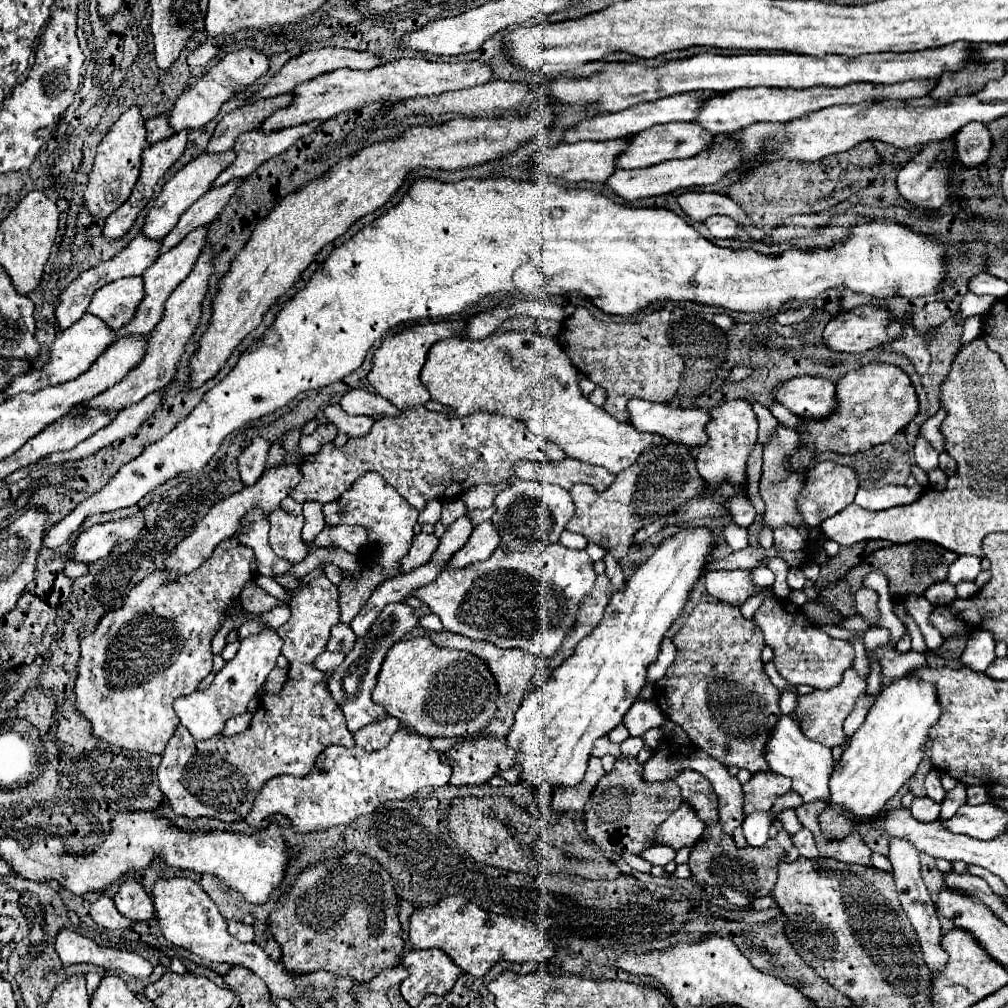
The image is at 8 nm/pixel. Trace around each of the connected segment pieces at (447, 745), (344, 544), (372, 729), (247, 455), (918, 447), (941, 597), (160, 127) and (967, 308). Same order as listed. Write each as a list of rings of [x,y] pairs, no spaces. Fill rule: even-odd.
[[[436,738],[436,740],[432,740],[430,742],[430,750],[434,750],[434,752],[438,752],[438,754],[446,754],[454,744],[458,744],[462,738]]]
[[[334,526],[322,528],[322,532],[312,540],[314,548],[342,548],[350,554],[358,554],[368,544],[366,532],[358,526]]]
[[[390,716],[382,722],[376,722],[374,726],[366,726],[366,730],[358,730],[358,734],[354,734],[354,742],[366,752],[376,752],[390,742],[392,734],[398,730],[398,724],[400,722]]]
[[[256,436],[256,438],[252,438],[250,446],[238,456],[240,478],[246,486],[252,486],[262,476],[262,472],[266,468],[268,448],[270,448],[270,444],[264,438]]]
[[[918,436],[916,442],[914,442],[914,458],[916,458],[916,464],[924,470],[924,472],[930,472],[934,468],[938,468],[938,452],[932,448],[932,444]]]
[[[938,582],[930,586],[930,590],[926,590],[924,598],[934,606],[944,606],[956,600],[956,588],[950,582]]]
[[[156,116],[156,118],[150,118],[146,120],[146,132],[148,132],[148,142],[154,144],[162,138],[168,138],[174,130],[170,130],[170,124],[168,124],[168,118],[166,116]]]
[[[966,292],[964,298],[962,298],[962,302],[960,302],[956,320],[966,320],[966,318],[976,316],[976,314],[986,314],[986,310],[990,310],[990,306],[992,306],[994,302],[996,302],[996,298],[990,298],[990,296],[978,296],[978,294]]]

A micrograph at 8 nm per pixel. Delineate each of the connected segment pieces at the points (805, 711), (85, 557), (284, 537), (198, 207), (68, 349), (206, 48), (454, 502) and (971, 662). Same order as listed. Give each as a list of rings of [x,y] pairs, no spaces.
[[[850,668],[838,686],[834,686],[830,690],[816,690],[810,696],[798,696],[798,704],[796,704],[794,714],[798,714],[798,726],[800,726],[802,734],[806,738],[812,738],[814,742],[828,746],[828,748],[834,748],[834,746],[844,748],[846,746],[846,734],[842,730],[842,722],[852,712],[856,698],[864,690],[866,690],[866,680],[860,678],[854,668]]]
[[[136,514],[116,522],[112,520],[106,524],[98,524],[80,532],[72,544],[70,560],[86,564],[86,562],[96,562],[100,558],[106,558],[106,554],[110,554],[114,544],[122,540],[134,540],[142,528],[142,522],[144,522],[142,514]]]
[[[274,510],[270,516],[270,546],[272,550],[292,562],[298,564],[306,558],[308,548],[304,546],[300,532],[304,526],[304,516],[288,516],[284,510]]]
[[[228,182],[222,188],[212,188],[208,190],[202,198],[198,198],[178,220],[178,224],[170,230],[170,234],[166,234],[166,238],[162,238],[162,250],[168,252],[172,246],[176,246],[186,234],[190,234],[192,230],[210,224],[220,210],[226,206],[226,202],[230,200],[230,196],[236,192],[238,182]]]
[[[84,314],[80,318],[80,322],[76,322],[68,330],[64,330],[48,346],[48,354],[50,354],[48,362],[38,370],[30,370],[26,374],[12,378],[12,382],[4,388],[4,396],[12,398],[20,392],[36,392],[36,390],[42,390],[46,386],[56,386],[60,382],[68,382],[68,380],[78,378],[80,374],[84,374],[94,364],[94,360],[110,346],[112,340],[114,340],[114,330],[110,330],[104,322],[100,322],[100,318],[94,318],[92,314]]]
[[[206,42],[206,44],[200,44],[198,48],[194,48],[194,50],[188,54],[186,62],[188,62],[188,66],[192,66],[192,68],[196,68],[196,66],[202,68],[202,66],[208,66],[208,64],[214,60],[216,52],[218,52],[218,48],[216,48],[214,44]]]
[[[452,498],[450,502],[444,502],[442,504],[442,524],[444,524],[444,528],[448,528],[462,514],[466,514],[466,506],[460,498]]]
[[[972,632],[964,654],[960,656],[960,662],[964,668],[972,672],[984,672],[992,660],[994,660],[994,638],[986,632]]]

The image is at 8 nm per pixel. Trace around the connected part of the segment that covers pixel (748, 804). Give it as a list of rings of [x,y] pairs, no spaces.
[[[758,772],[742,786],[744,788],[744,812],[752,814],[756,810],[768,810],[790,790],[790,778],[778,776],[774,772]]]

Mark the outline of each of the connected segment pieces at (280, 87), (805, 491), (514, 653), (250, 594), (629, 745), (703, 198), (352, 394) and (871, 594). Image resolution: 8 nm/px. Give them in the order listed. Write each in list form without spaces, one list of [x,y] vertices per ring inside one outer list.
[[[320,48],[320,50],[310,50],[310,52],[304,52],[296,58],[290,58],[282,68],[280,72],[276,72],[272,76],[272,80],[260,90],[256,92],[250,100],[246,100],[244,104],[248,102],[254,102],[254,100],[260,100],[260,98],[272,98],[272,96],[278,96],[278,94],[288,94],[294,90],[294,86],[302,84],[302,82],[308,82],[320,74],[326,74],[328,70],[336,70],[336,68],[358,68],[358,70],[370,70],[374,66],[382,64],[374,54],[370,52],[356,52],[356,50],[346,50],[346,48]]]
[[[818,462],[818,464],[814,464],[812,468],[806,470],[804,488],[802,488],[800,496],[796,498],[798,512],[800,512],[802,520],[804,520],[804,524],[810,530],[820,528],[826,518],[838,514],[848,504],[852,504],[856,490],[858,490],[858,478],[854,474],[854,470],[850,470],[848,466],[838,466],[834,462]]]
[[[426,630],[424,636],[428,636],[436,646],[444,646],[444,648],[450,648],[450,650],[464,650],[464,652],[470,652],[478,658],[482,658],[488,666],[488,670],[494,674],[496,682],[498,682],[498,698],[496,698],[496,704],[498,704],[498,712],[496,716],[478,732],[474,734],[472,738],[476,736],[490,736],[490,738],[504,738],[510,730],[510,722],[514,718],[514,712],[518,710],[520,702],[524,700],[524,696],[528,694],[528,680],[538,674],[542,662],[538,656],[532,656],[532,654],[526,654],[524,650],[518,650],[518,648],[512,648],[512,650],[504,650],[504,648],[498,648],[490,642],[484,642],[484,640],[472,640],[468,636],[462,636],[462,634],[452,634],[452,632],[432,632],[432,630]]]
[[[254,581],[247,583],[241,594],[242,607],[251,614],[257,615],[279,605],[279,601],[260,588]]]
[[[628,738],[628,740],[624,740],[624,742],[620,744],[620,756],[624,756],[624,758],[626,758],[626,754],[636,756],[642,748],[644,748],[642,738]]]
[[[684,192],[678,196],[678,204],[682,210],[698,222],[704,222],[706,218],[714,215],[730,216],[736,222],[742,222],[742,226],[752,226],[748,224],[748,216],[744,216],[742,208],[732,202],[732,198],[716,194],[716,192]]]
[[[362,388],[350,390],[342,400],[340,406],[350,414],[350,416],[380,416],[380,414],[400,414],[398,408],[394,408],[394,404],[386,402],[386,398],[378,396],[378,394],[370,394]]]
[[[862,588],[856,592],[856,600],[854,600],[854,608],[860,616],[870,620],[870,626],[876,628],[876,620],[878,620],[878,594],[874,590]]]

